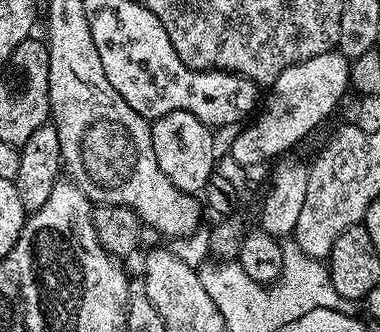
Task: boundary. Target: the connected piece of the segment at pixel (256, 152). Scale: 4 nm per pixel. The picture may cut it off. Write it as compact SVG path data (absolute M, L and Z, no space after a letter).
M332 50L286 68L275 79L275 83L270 85L268 92L271 93L268 96L266 93L265 103L262 105L263 113L262 108L258 113L259 120L252 119L236 131L240 132L231 140L229 155L244 170L251 170L254 164L263 164L271 159L274 161L280 155L279 148L291 148L297 140L305 139L334 110L335 103L343 96L343 91L348 91L348 67L347 57Z

